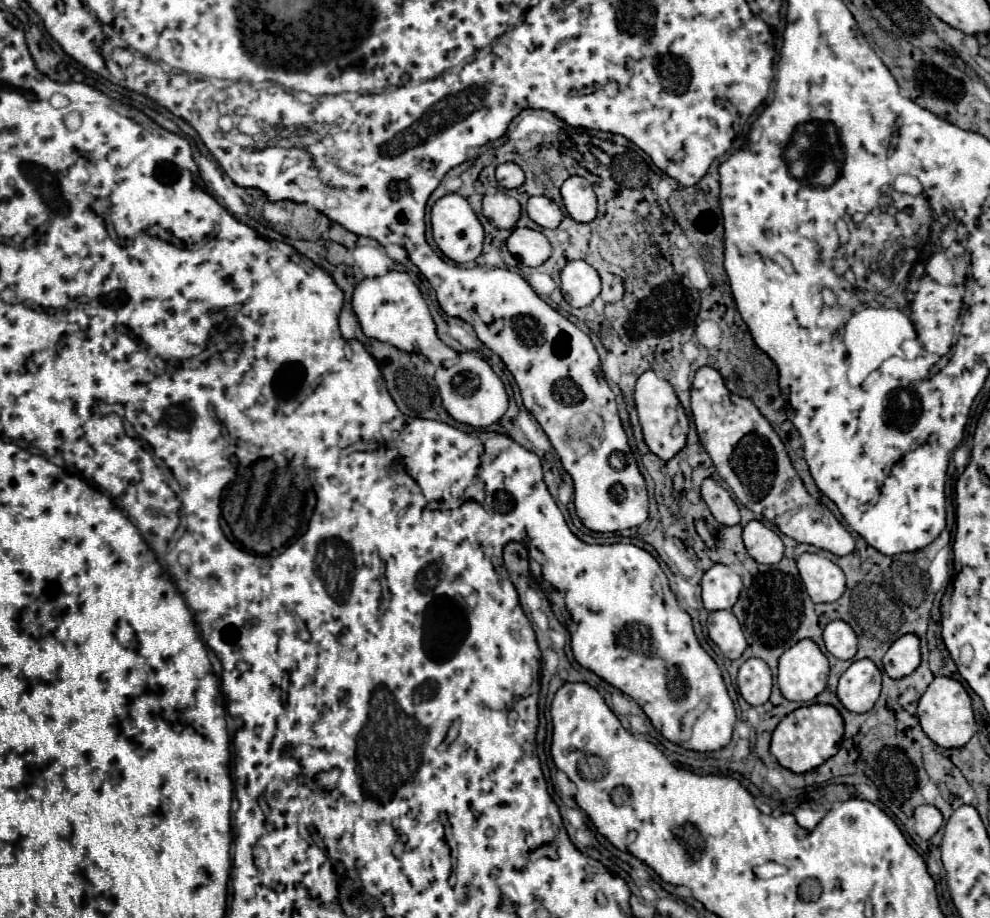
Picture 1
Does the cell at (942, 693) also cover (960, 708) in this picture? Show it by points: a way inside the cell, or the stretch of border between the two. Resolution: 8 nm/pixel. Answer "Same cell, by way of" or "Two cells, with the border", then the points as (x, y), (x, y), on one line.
Same cell, by way of (951, 701)

